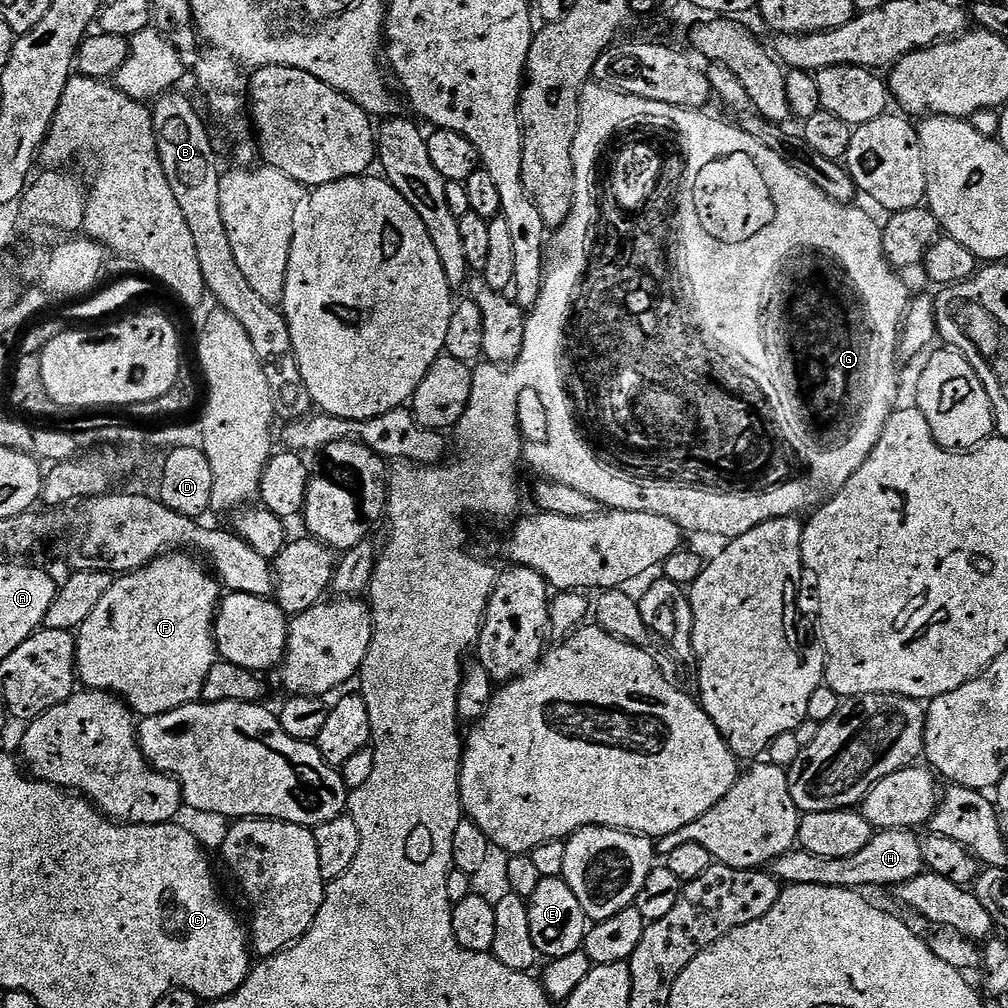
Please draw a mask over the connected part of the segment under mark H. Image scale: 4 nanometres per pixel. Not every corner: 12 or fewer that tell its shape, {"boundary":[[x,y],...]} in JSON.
{"boundary":[[877,831],[824,859],[795,848],[773,861],[785,885],[864,890],[925,871],[915,831]]}

